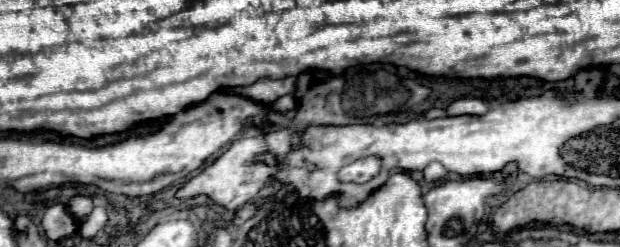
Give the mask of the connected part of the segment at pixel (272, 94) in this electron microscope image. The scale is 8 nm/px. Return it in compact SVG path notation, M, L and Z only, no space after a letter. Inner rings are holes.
M286 77L286 79L260 79L254 85L228 89L228 91L250 97L250 99L254 99L258 103L264 103L264 105L270 105L274 99L278 99L282 95L288 95L294 89L296 89L296 77Z

